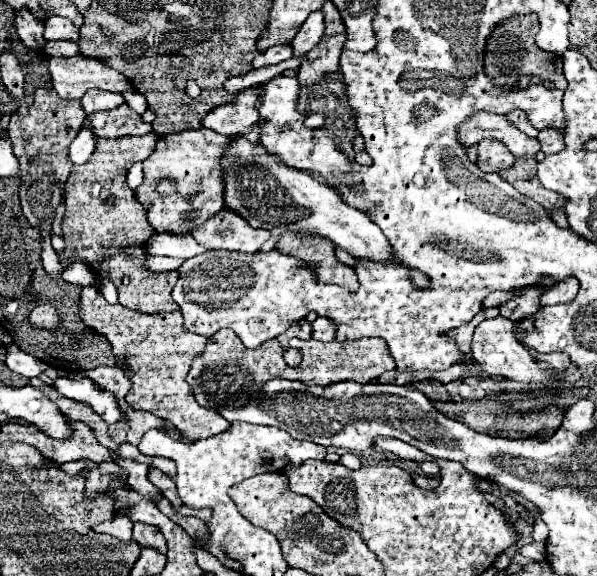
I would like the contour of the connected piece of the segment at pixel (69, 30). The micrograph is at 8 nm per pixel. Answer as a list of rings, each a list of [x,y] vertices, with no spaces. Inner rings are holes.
[[[51,16],[45,20],[45,40],[77,40],[79,30],[61,16]]]

